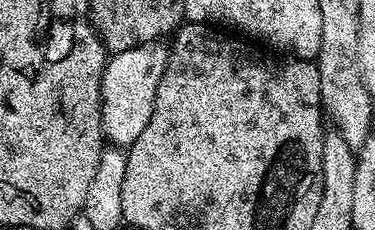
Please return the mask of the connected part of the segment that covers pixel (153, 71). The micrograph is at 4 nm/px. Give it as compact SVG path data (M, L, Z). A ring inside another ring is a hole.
M163 42L140 43L125 51L115 52L104 64L100 78L100 116L104 126L104 137L109 144L117 143L121 149L132 146L146 129L158 91L158 81L168 60L169 48Z

